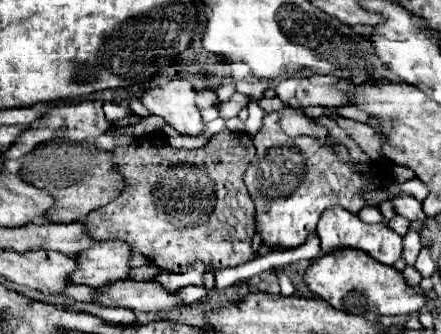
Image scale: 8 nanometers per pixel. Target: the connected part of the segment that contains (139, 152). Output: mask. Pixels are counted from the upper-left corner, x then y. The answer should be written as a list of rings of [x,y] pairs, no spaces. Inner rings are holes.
[[[222,130],[214,134],[204,148],[178,150],[172,148],[166,136],[146,136],[138,144],[116,146],[112,150],[114,166],[124,178],[122,194],[110,204],[90,212],[82,224],[94,240],[124,240],[132,252],[146,256],[158,268],[170,272],[184,272],[186,266],[200,260],[214,268],[232,268],[254,258],[254,202],[244,186],[244,172],[254,156],[252,138],[246,132]]]

